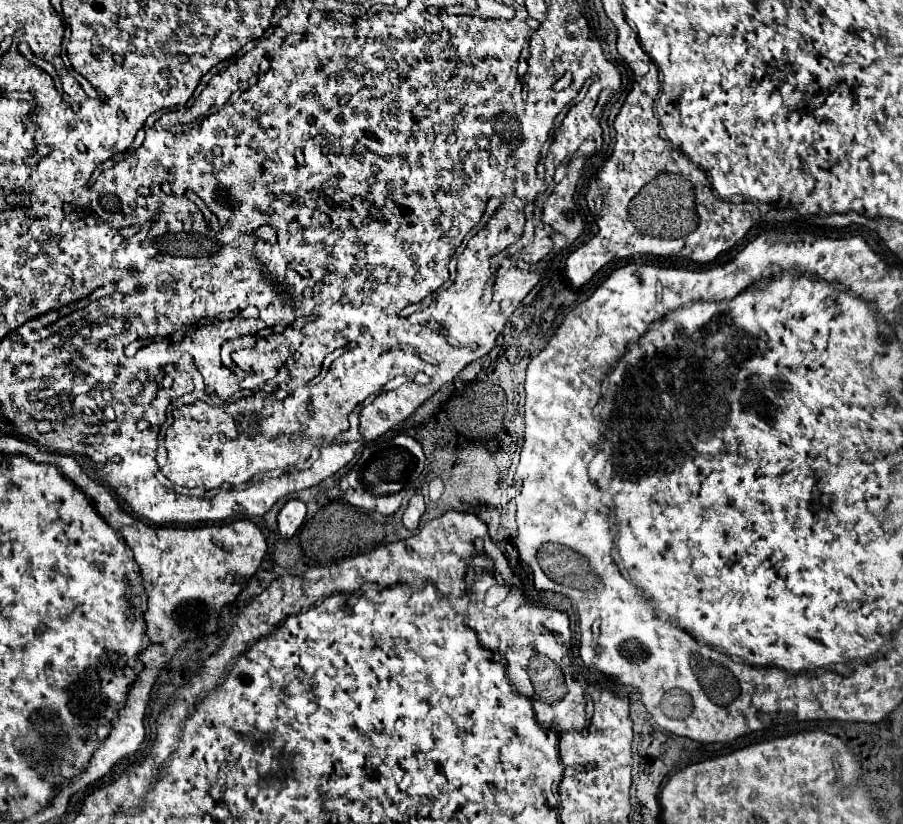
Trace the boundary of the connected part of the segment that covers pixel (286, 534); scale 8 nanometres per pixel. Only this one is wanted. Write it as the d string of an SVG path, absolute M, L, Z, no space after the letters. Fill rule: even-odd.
M290 499L282 511L278 513L278 531L284 539L290 539L298 529L300 525L304 523L304 517L306 517L306 505L298 499Z

